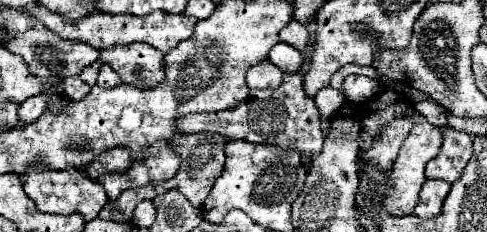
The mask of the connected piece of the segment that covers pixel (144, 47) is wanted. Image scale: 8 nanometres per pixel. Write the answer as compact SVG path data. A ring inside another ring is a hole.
M126 44L106 48L102 50L98 62L82 70L80 78L88 86L94 86L102 64L108 64L122 78L124 84L136 86L140 90L156 88L166 76L164 54L160 54L156 48L150 48L148 44Z

